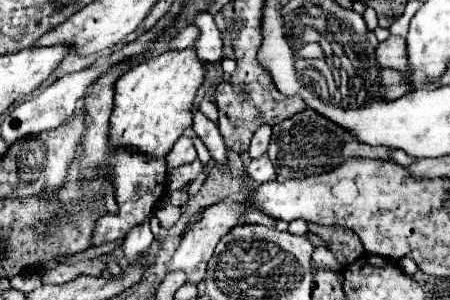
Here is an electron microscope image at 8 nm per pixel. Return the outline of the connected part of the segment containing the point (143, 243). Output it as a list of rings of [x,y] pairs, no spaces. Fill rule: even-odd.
[[[141,223],[139,227],[135,227],[135,231],[131,231],[131,235],[127,235],[127,239],[123,241],[123,259],[125,263],[135,263],[139,255],[143,255],[153,243],[153,233],[149,229],[149,223]]]

